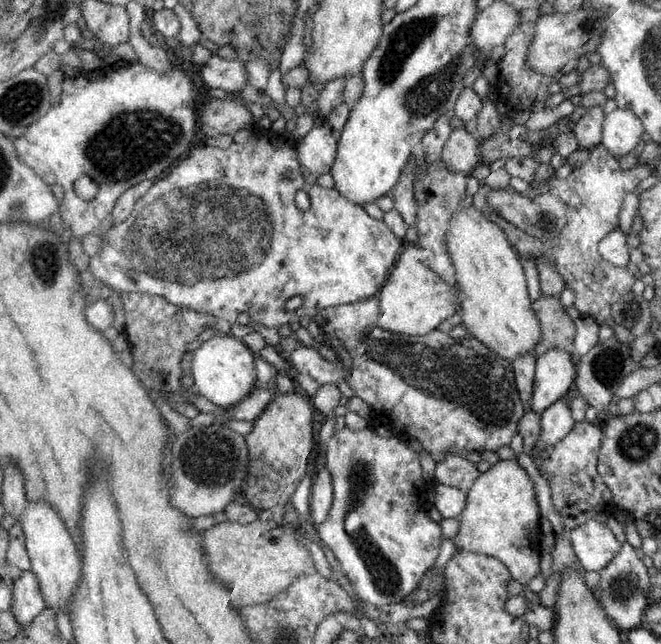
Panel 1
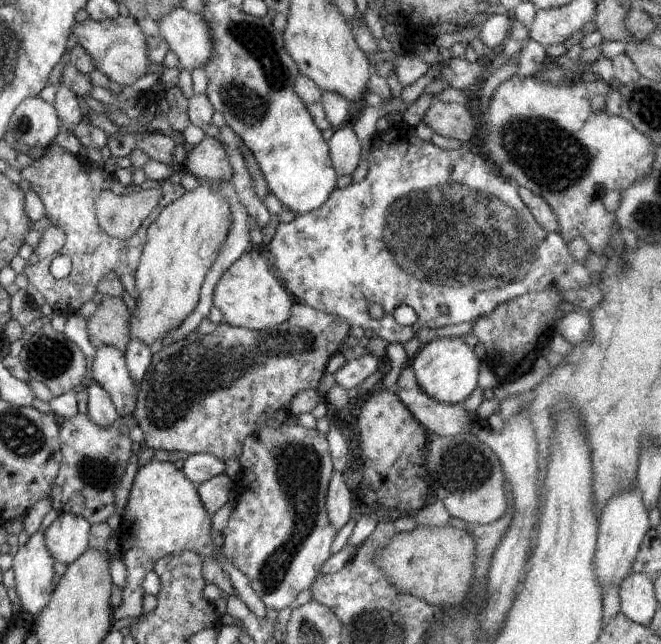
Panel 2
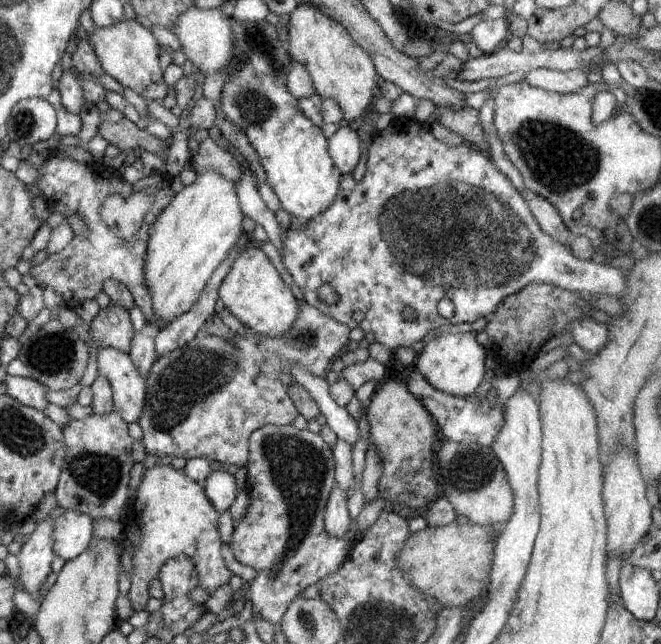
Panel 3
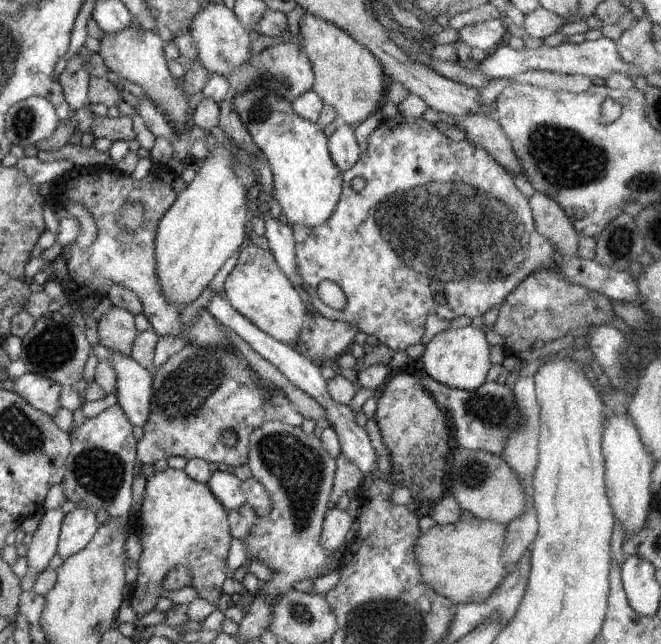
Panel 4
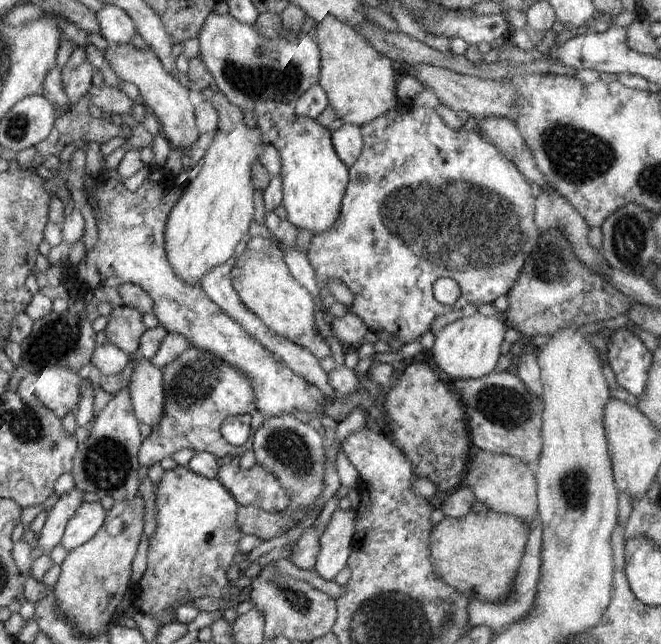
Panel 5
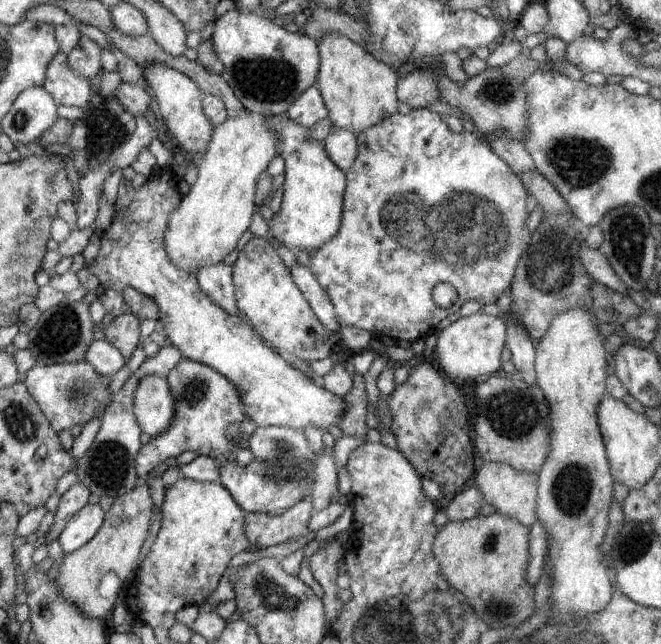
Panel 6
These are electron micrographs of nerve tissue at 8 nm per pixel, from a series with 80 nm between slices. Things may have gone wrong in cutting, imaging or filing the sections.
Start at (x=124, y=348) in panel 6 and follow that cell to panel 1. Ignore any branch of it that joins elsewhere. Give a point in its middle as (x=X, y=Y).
(x=557, y=331)

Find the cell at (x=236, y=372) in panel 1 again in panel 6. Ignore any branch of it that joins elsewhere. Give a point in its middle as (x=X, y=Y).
(x=470, y=348)

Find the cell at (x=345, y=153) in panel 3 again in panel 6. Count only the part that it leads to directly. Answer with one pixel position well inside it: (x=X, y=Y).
(x=341, y=146)

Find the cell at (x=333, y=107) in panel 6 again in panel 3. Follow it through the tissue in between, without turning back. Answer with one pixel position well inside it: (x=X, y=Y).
(x=341, y=69)

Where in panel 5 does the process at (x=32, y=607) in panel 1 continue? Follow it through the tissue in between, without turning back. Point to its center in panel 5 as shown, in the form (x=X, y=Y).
(x=645, y=567)

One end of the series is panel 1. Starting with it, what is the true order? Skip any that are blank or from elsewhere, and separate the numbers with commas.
1, 2, 3, 4, 5, 6

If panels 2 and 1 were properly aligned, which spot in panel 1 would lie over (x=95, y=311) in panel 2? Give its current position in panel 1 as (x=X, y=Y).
(x=562, y=316)

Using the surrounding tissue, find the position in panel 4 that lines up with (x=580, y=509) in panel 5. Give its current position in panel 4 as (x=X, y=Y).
(x=576, y=514)

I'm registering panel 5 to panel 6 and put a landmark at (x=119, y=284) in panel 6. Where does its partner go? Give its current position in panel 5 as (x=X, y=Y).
(x=123, y=279)

